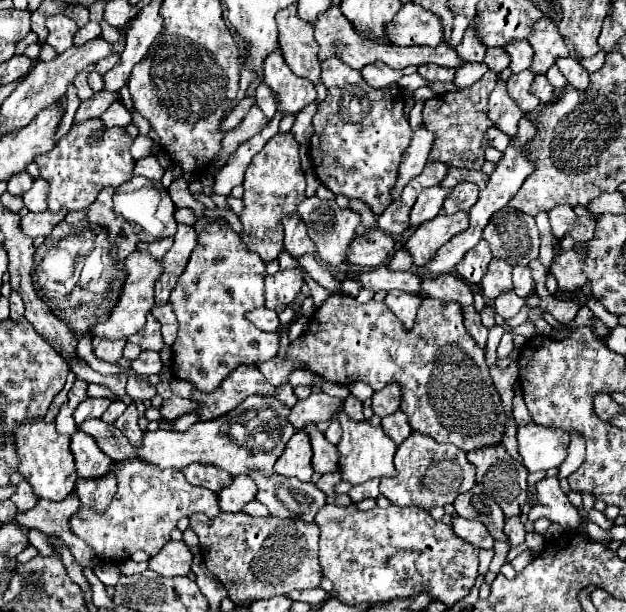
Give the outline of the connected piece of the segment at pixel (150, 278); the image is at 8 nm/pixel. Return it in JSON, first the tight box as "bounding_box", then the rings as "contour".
{"bounding_box":[91,251,161,339],"contour":[[[135,251],[127,261],[125,261],[125,267],[129,271],[127,275],[127,281],[123,285],[123,293],[117,301],[117,305],[113,307],[111,311],[111,317],[105,321],[105,323],[97,323],[91,333],[93,335],[99,335],[99,337],[107,337],[107,339],[121,339],[121,337],[131,337],[135,335],[143,323],[145,323],[145,315],[147,311],[153,307],[153,287],[155,287],[155,281],[161,277],[161,261],[155,259],[153,255],[147,255],[147,253],[141,253],[141,251]]]}

